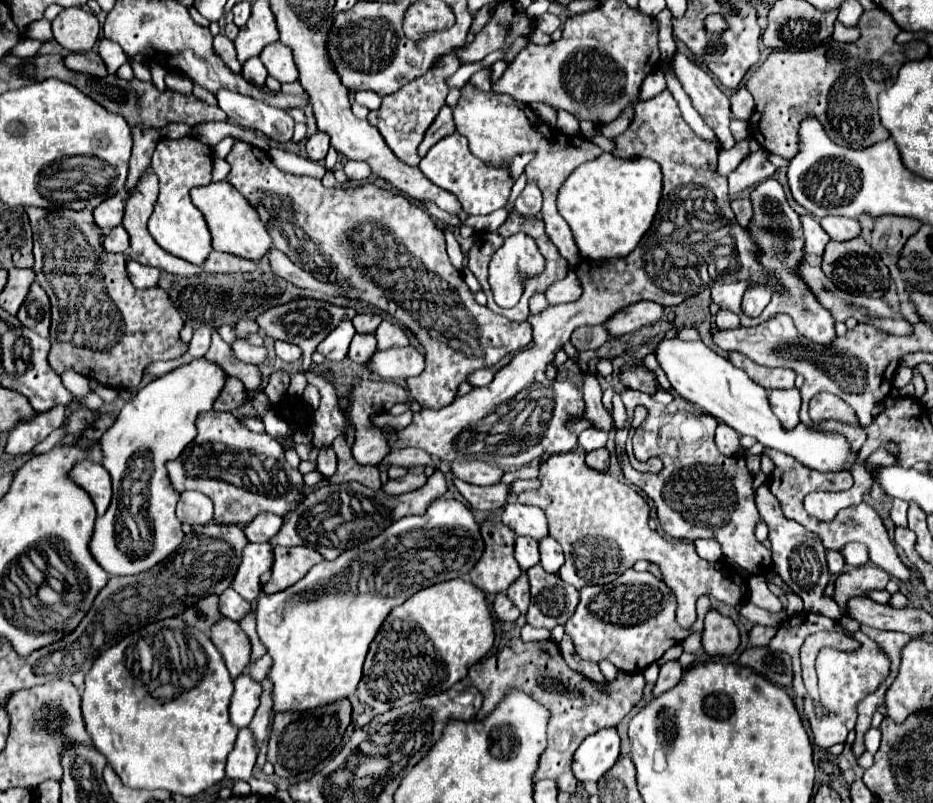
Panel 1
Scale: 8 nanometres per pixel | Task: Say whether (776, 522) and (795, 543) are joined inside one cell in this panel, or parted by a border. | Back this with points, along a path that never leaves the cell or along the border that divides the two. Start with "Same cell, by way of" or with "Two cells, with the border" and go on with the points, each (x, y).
Same cell, by way of (783, 534)

